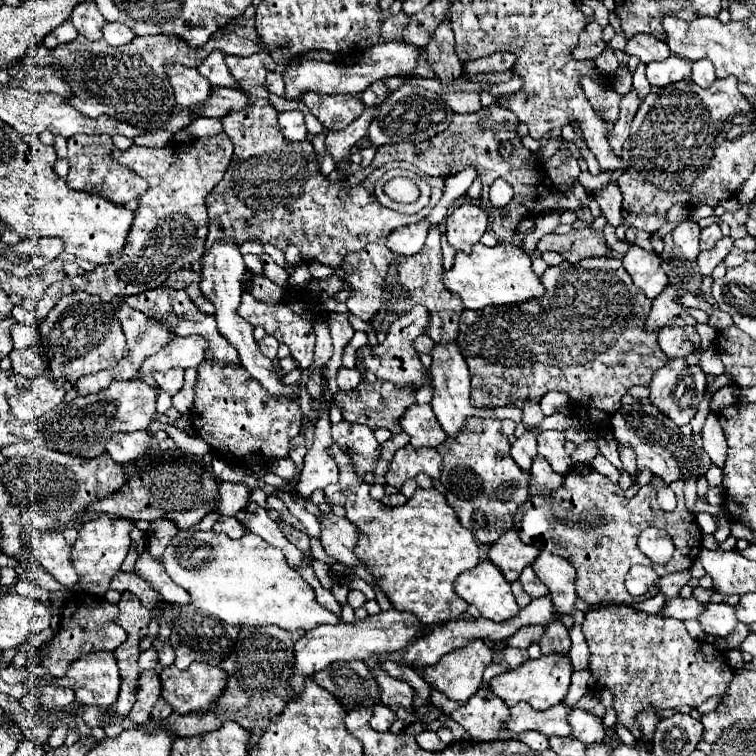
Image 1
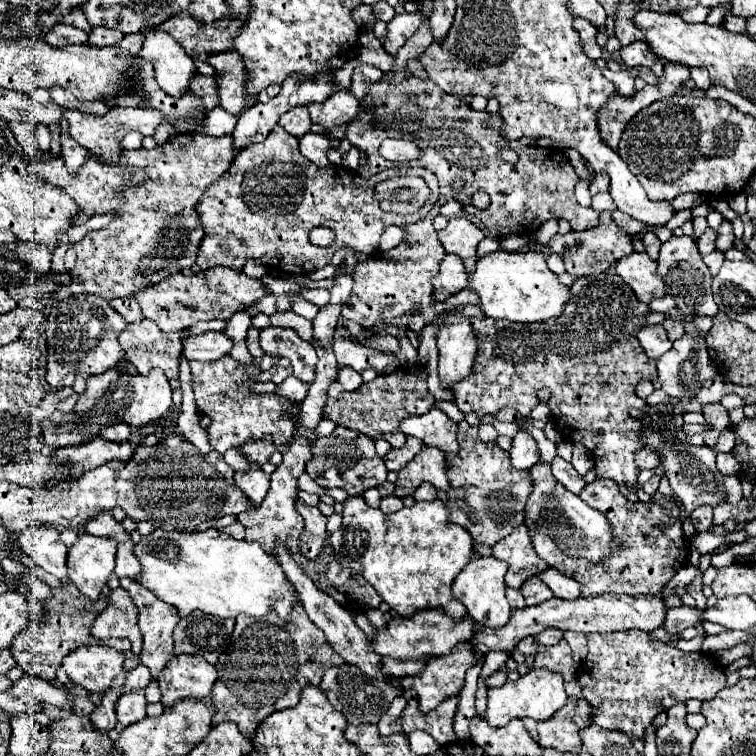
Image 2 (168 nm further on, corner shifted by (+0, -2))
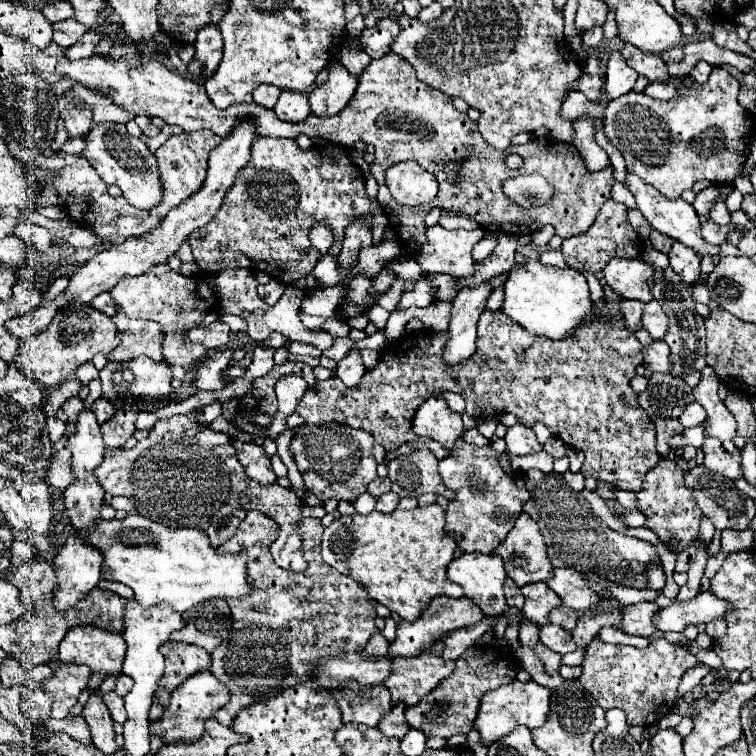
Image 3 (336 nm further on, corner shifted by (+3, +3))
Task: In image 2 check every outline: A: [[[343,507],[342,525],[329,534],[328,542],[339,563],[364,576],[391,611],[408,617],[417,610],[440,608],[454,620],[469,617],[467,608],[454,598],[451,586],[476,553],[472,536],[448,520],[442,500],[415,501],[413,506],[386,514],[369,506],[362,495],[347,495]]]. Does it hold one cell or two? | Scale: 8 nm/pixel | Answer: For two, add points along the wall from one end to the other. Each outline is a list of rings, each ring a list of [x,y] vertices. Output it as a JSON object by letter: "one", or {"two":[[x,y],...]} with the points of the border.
{"A":"one"}

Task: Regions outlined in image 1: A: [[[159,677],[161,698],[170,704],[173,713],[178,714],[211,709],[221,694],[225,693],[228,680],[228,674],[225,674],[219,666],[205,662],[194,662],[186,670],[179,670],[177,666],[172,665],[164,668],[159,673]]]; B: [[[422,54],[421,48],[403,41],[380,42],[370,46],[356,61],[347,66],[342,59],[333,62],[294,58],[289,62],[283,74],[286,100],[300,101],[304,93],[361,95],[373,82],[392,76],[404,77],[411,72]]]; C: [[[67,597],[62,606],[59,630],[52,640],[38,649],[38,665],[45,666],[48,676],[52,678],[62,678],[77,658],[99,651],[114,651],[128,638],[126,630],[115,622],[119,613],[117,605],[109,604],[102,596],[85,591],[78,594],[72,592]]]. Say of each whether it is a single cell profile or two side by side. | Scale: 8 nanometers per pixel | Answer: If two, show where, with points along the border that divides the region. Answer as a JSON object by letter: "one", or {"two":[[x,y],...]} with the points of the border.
{"A":"one","B":"one","C":"one"}

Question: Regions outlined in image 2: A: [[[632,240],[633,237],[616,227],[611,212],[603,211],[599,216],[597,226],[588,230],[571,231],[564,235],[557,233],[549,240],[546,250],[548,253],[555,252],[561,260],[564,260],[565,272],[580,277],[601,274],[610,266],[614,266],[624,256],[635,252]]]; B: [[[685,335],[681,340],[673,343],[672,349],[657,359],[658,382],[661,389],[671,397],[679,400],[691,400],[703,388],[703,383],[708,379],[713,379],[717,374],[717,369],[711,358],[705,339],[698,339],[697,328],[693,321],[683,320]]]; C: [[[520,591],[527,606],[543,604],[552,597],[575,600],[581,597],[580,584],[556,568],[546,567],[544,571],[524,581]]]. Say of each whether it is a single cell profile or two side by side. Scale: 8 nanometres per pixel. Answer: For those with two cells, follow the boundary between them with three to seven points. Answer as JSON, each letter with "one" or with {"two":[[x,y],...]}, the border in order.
{"A":"one","B":"one","C":{"two":[[537,575],[546,586],[553,596]]}}

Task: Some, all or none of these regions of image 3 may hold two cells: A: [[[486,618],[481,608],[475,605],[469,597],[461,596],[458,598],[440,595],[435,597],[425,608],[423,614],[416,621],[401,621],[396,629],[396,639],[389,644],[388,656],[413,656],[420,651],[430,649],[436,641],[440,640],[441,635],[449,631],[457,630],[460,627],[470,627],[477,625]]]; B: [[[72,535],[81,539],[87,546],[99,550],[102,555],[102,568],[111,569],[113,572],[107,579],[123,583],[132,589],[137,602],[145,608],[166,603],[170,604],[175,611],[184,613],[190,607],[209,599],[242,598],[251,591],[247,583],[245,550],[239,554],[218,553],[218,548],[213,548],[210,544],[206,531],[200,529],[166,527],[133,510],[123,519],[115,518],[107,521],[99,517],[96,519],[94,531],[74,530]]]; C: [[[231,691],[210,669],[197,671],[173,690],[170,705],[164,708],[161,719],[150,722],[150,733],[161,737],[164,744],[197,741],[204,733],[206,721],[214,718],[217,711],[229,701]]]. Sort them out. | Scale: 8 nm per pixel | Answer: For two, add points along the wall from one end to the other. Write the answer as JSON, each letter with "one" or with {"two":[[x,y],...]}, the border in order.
{"A":"one","B":"one","C":"one"}

